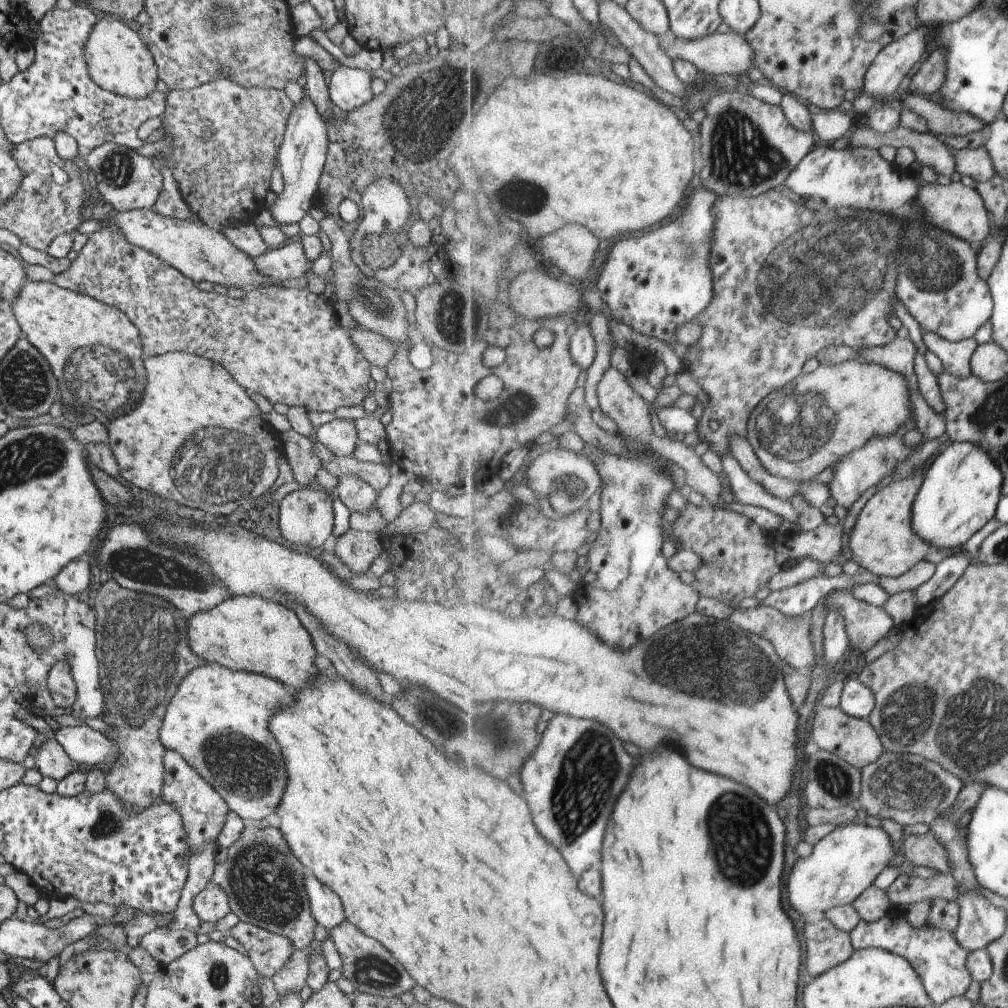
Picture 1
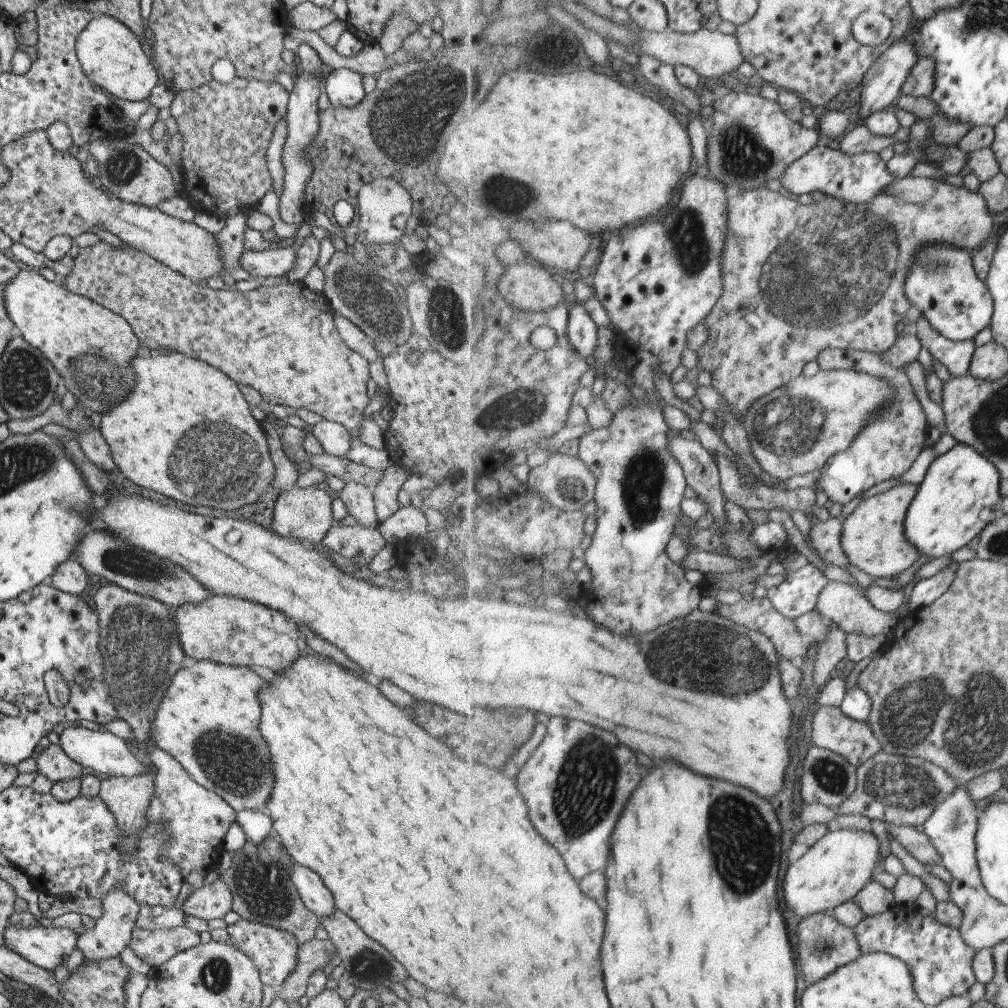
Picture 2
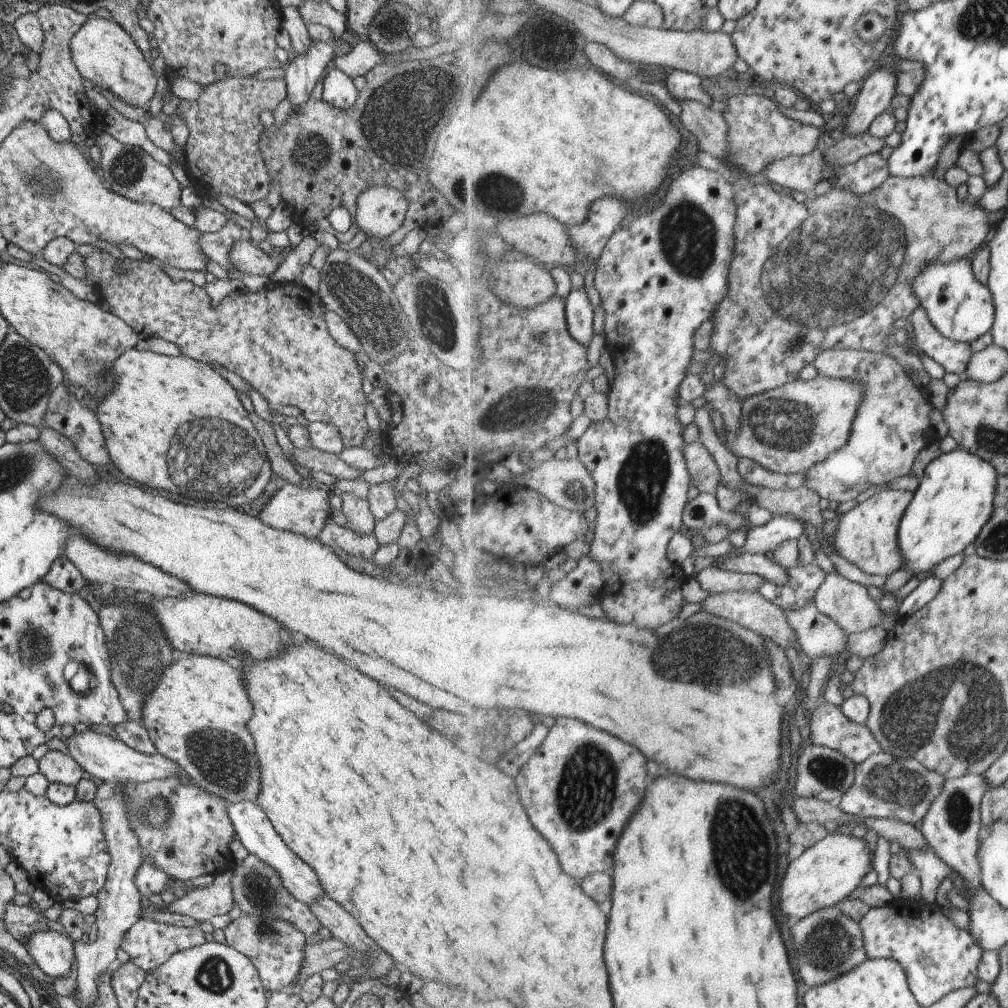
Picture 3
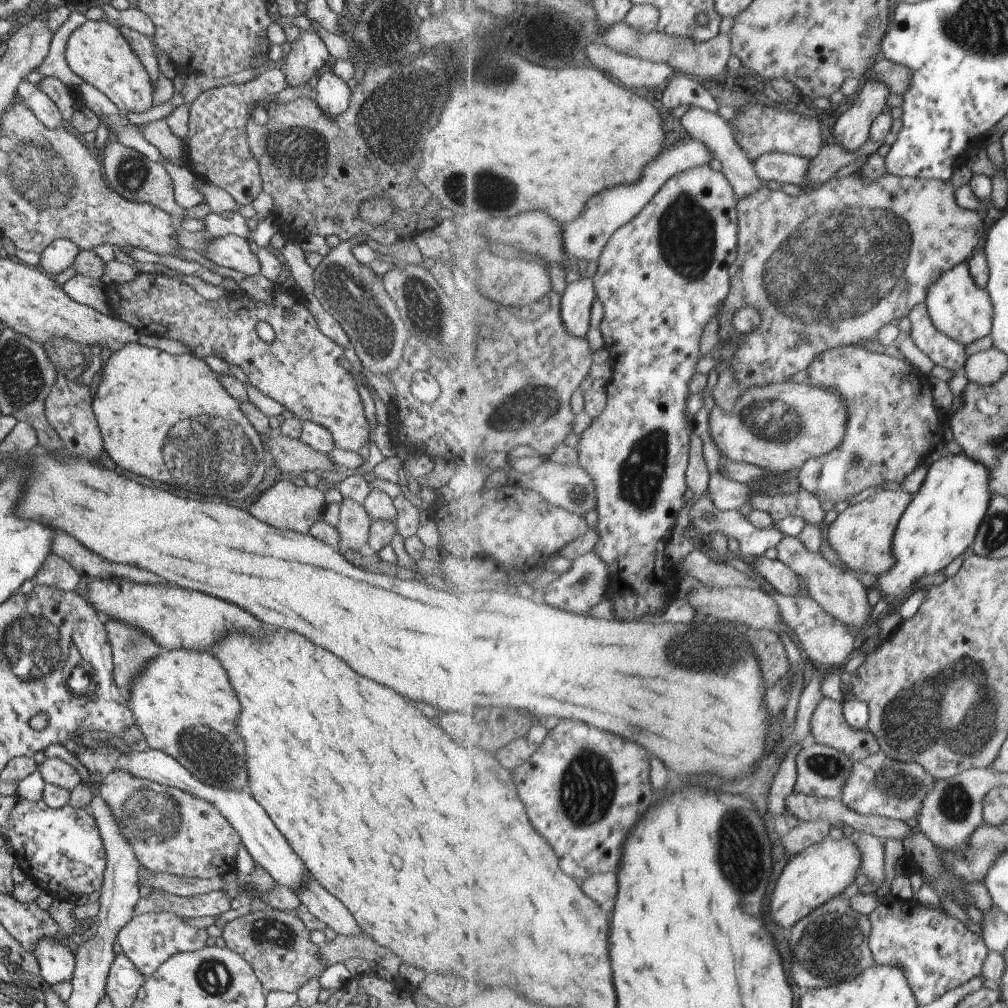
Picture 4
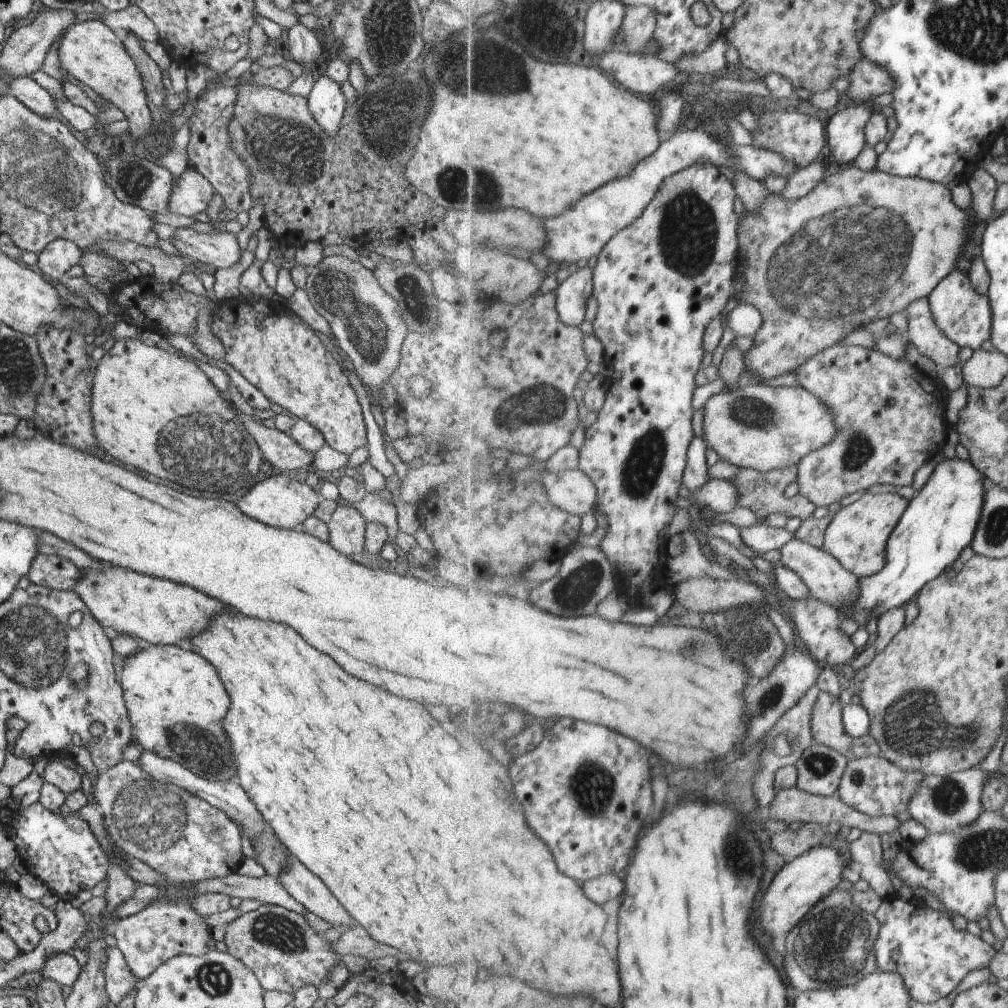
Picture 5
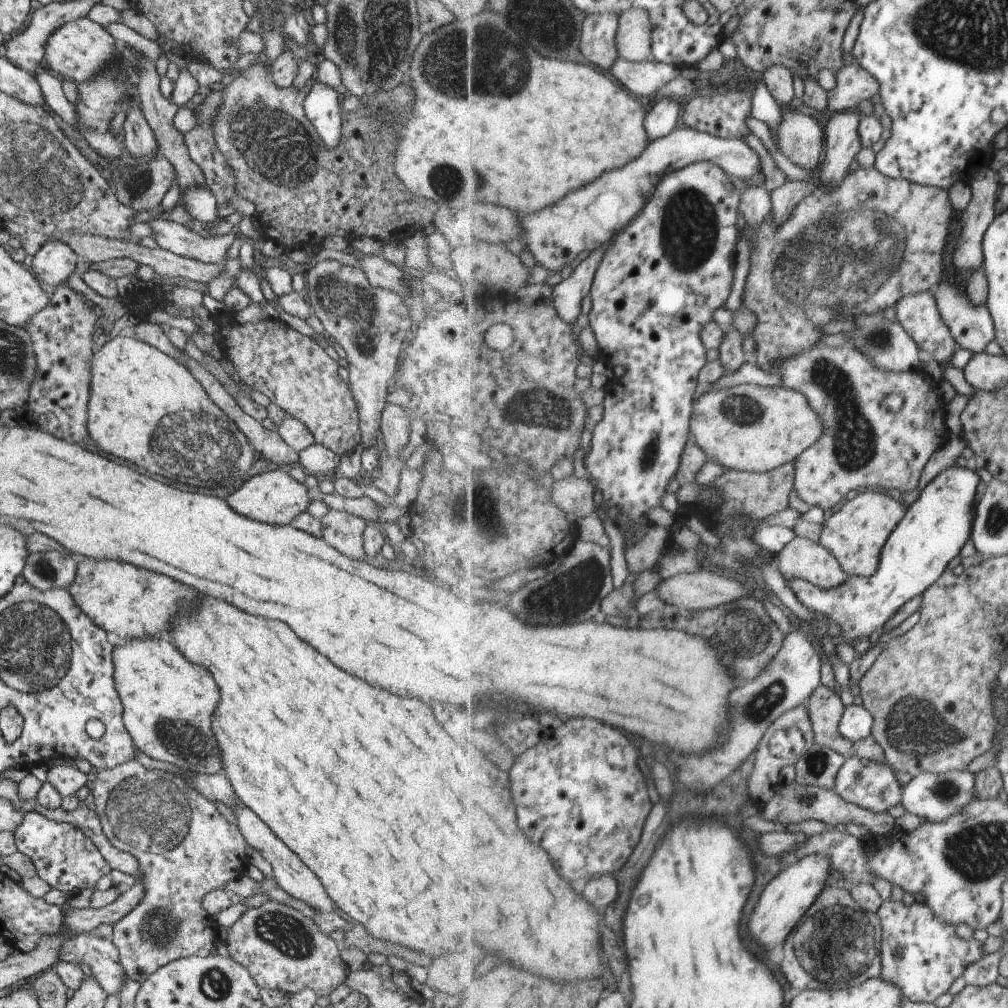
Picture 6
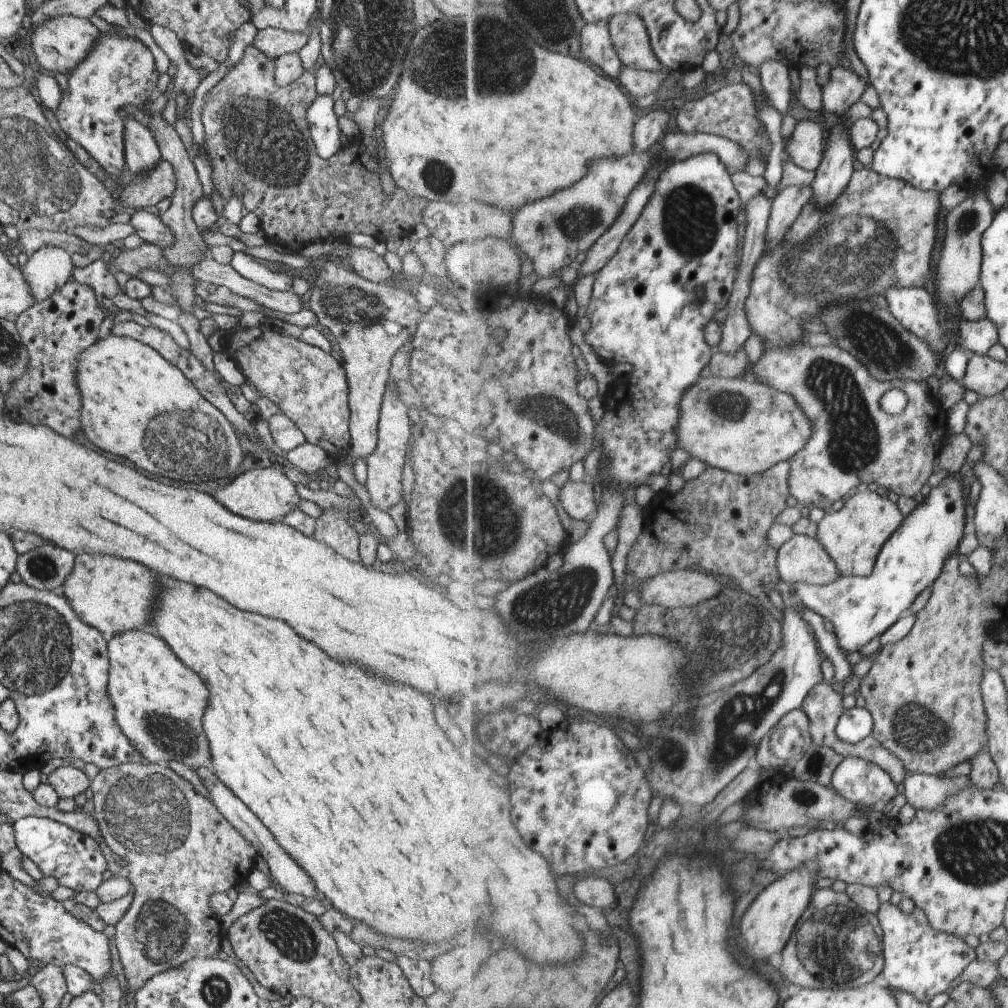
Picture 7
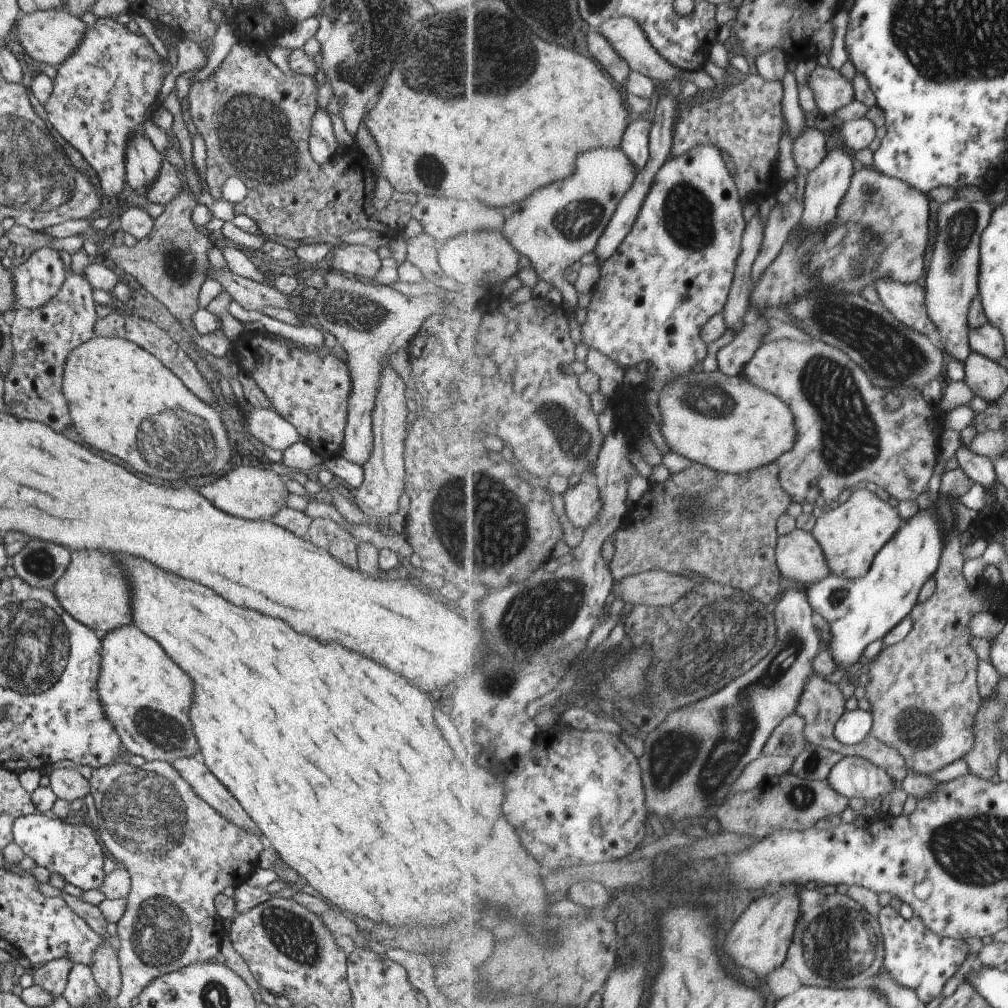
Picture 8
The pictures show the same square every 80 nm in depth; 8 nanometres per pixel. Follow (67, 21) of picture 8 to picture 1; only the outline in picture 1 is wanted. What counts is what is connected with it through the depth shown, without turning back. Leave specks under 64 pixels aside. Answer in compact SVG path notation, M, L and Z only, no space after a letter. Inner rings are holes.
M99 15L83 50L89 78L102 89L130 99L140 99L154 91L158 80L156 64L133 25L110 15Z

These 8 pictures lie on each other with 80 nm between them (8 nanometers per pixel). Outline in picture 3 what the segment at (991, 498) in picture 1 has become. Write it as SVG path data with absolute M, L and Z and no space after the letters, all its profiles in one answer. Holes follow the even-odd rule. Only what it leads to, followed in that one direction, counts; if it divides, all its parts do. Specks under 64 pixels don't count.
M957 446L955 450L940 454L925 468L924 477L919 481L912 503L900 522L900 547L906 558L905 567L913 575L929 572L944 560L961 554L969 544L976 542L984 526L994 515L993 506L997 490L998 472L995 466L977 453Z

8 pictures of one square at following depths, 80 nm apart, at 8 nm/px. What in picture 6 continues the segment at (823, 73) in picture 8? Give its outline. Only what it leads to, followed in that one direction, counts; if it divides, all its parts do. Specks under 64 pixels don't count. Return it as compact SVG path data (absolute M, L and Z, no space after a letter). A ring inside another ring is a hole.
M856 58L836 76L837 86L830 91L829 109L833 112L855 111L859 102L880 95L881 84Z

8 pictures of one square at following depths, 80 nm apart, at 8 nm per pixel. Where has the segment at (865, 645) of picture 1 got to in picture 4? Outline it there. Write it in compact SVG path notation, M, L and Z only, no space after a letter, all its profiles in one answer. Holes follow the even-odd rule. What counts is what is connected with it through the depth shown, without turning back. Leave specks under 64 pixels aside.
M783 537L776 546L778 559L792 568L801 579L805 579L810 586L810 596L815 599L825 612L838 618L843 624L851 624L859 630L863 625L869 625L871 618L871 604L867 598L868 588L855 576L839 565L834 565L821 551L811 552L798 537Z

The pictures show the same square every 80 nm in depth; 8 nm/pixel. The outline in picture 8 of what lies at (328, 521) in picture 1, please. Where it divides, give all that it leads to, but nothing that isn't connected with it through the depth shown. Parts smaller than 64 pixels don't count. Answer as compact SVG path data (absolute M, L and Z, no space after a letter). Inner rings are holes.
M237 467L225 476L198 489L215 508L242 519L252 521L271 521L272 518L285 507L287 498L285 489L286 478L277 475L271 469L257 467Z

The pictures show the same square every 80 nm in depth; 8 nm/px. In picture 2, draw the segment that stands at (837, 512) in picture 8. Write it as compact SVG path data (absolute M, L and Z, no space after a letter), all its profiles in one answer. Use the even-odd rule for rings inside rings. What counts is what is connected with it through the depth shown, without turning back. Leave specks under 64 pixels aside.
M899 483L884 493L869 497L844 520L842 545L851 564L863 570L874 581L894 577L909 570L921 552L908 539L905 521L909 507L919 492L919 484Z

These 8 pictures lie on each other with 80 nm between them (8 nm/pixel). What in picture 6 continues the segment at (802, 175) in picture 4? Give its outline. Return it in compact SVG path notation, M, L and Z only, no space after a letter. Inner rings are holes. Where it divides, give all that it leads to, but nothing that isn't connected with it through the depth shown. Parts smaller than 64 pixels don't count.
M691 127L674 129L671 134L651 143L648 151L637 160L623 168L607 171L594 183L570 192L556 205L523 217L524 238L521 240L548 274L559 272L563 266L582 254L601 249L637 220L665 175L701 161L715 162L729 176L741 179L751 178L761 172L761 156L742 139L718 137Z

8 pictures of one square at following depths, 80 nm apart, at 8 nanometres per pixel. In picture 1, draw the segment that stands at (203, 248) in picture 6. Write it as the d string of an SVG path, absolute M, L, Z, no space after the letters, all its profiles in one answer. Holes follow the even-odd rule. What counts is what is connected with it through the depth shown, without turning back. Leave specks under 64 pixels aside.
M300 241L285 243L254 258L257 270L271 280L279 283L291 278L301 278L311 272L311 261L304 255Z

